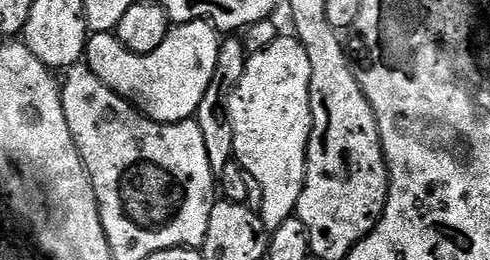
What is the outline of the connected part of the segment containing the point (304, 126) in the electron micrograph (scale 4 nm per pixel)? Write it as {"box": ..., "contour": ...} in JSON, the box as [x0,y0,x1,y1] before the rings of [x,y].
{"box":[229,35,311,231],"contour":[[[281,35],[265,51],[247,58],[245,75],[231,92],[229,119],[233,119],[234,160],[251,181],[261,183],[261,207],[257,210],[268,231],[281,227],[285,219],[296,216],[301,191],[307,178],[307,144],[311,138],[311,68],[309,51],[294,35]]]}

